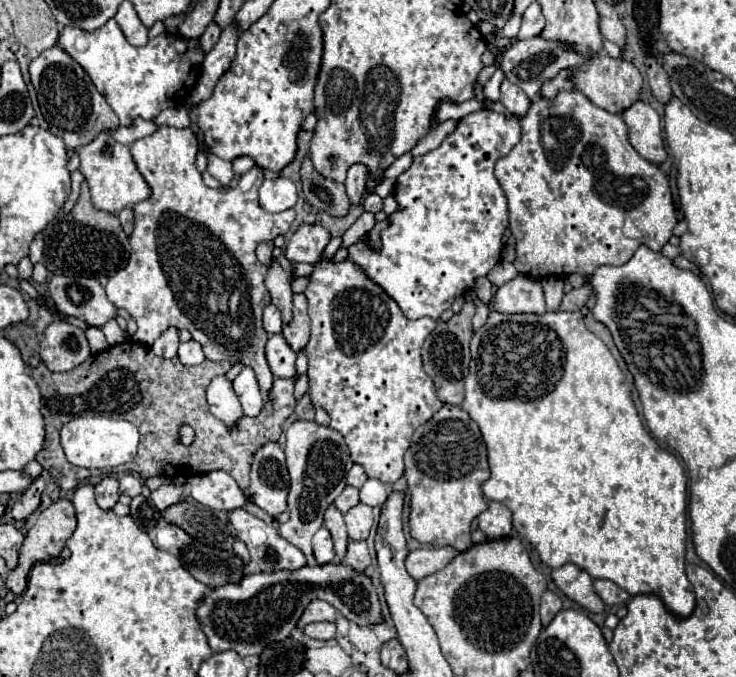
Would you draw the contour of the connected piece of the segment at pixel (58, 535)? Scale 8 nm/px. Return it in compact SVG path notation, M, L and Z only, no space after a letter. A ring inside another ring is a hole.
M60 499L60 501L52 503L48 509L44 509L38 515L34 527L26 533L26 539L22 543L20 559L18 559L16 569L12 569L8 573L8 577L6 577L8 591L12 591L14 595L20 595L26 589L26 579L28 579L28 573L34 567L34 563L48 563L48 561L56 559L62 553L62 549L64 549L66 541L70 539L70 535L74 533L74 529L76 529L76 517L74 517L74 507L72 507L70 501Z

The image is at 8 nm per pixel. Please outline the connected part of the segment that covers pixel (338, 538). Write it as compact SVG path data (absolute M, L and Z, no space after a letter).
M330 505L326 515L324 515L324 527L332 533L334 551L336 551L336 563L344 563L346 547L348 547L348 533L346 533L344 517L342 517L342 513L334 505Z

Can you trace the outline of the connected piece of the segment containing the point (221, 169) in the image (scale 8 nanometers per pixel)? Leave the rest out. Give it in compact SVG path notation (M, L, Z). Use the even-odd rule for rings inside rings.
M206 153L206 159L208 159L208 173L212 177L216 177L224 187L232 181L234 177L234 171L232 171L232 163L230 161L224 161L220 157L216 157L214 153Z

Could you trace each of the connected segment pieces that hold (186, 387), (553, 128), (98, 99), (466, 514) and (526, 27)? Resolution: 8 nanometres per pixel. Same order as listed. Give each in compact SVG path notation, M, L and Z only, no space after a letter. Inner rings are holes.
M126 341L124 345L108 347L106 351L88 357L84 365L70 369L68 373L52 373L40 363L32 377L40 387L42 395L42 415L46 421L46 437L36 461L52 475L54 483L60 489L76 489L82 479L94 475L88 469L76 469L68 465L60 453L60 427L78 415L104 415L104 417L120 417L134 423L140 431L140 449L138 457L116 469L138 473L142 479L150 479L156 475L162 477L192 477L210 473L214 469L226 471L240 489L248 487L248 473L254 451L266 441L278 441L282 423L292 415L296 407L294 399L294 379L276 377L272 389L268 391L264 409L260 415L252 419L240 419L236 427L228 427L220 419L216 419L206 409L204 389L208 381L216 375L224 375L232 367L230 361L204 361L194 367L184 367L178 357L160 359L150 347L136 345L136 341ZM182 425L190 425L194 429L194 441L184 445L180 441Z
M572 89L572 91L558 91L558 95L554 99L544 99L544 97L536 97L536 101L532 101L530 109L526 111L526 115L518 117L520 127L522 127L522 139L520 143L496 163L496 179L500 181L502 189L506 191L508 197L508 211L510 211L510 231L516 239L516 259L514 259L514 267L518 269L520 275L530 275L534 279L544 279L550 275L556 277L568 277L572 273L580 273L580 275L592 275L594 269L602 267L602 265L624 265L626 261L630 261L630 257L634 255L634 251L642 245L648 245L652 251L660 251L668 239L672 237L672 229L676 225L676 211L674 211L674 203L672 203L672 193L670 193L670 185L666 175L660 171L660 167L652 161L646 161L644 157L640 157L634 147L628 143L628 135L626 135L626 123L618 113L608 113L606 109L594 105L586 95L582 95L580 91ZM630 217L634 221L634 225L644 233L644 239L636 241L636 239L626 239L622 233L622 225L624 219Z
M50 47L40 53L30 63L32 85L38 93L38 103L42 115L50 123L50 131L58 135L68 151L76 151L82 145L88 145L100 131L118 129L118 117L112 113L106 99L94 89L92 83L86 81L84 69L60 47ZM84 83L84 87L82 87ZM82 91L82 93L80 93Z
M444 405L428 423L420 425L414 435L410 449L406 451L406 481L410 491L410 535L424 545L444 547L450 545L464 551L472 545L470 525L488 507L488 499L482 495L482 483L490 477L486 461L486 445L482 441L478 425L470 419L466 411L456 405Z
M532 3L524 15L522 15L522 27L520 27L520 33L518 33L518 41L524 41L524 39L530 39L530 37L536 37L540 35L544 29L544 15L542 15L542 7L538 3Z

